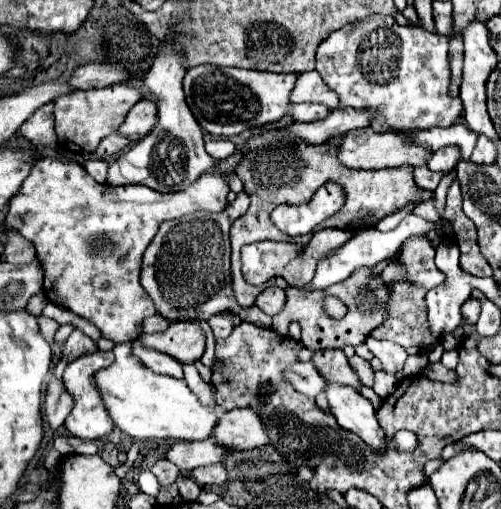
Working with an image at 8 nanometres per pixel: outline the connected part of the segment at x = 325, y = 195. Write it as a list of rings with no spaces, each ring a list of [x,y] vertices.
[[[328,182],[316,190],[308,204],[290,206],[280,204],[272,210],[272,222],[278,230],[286,234],[308,234],[316,224],[336,214],[338,208],[344,206],[344,190],[342,186]]]

